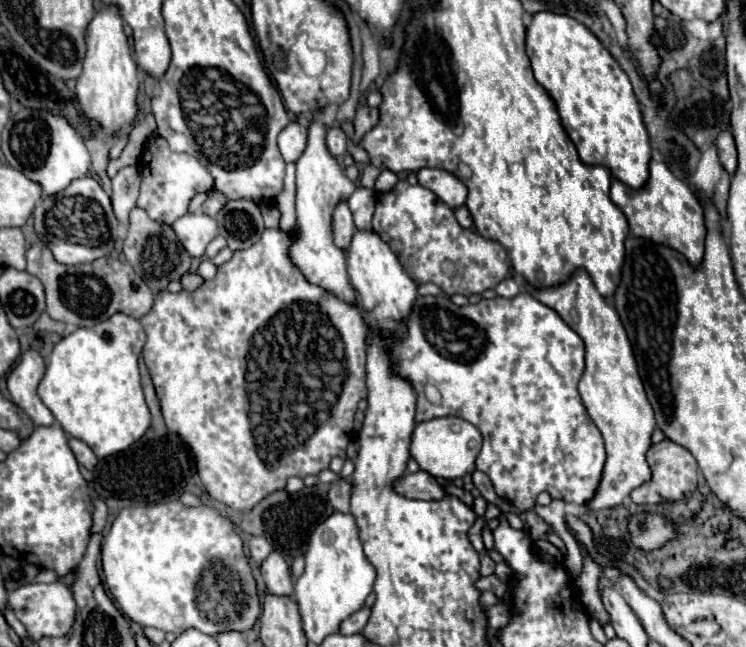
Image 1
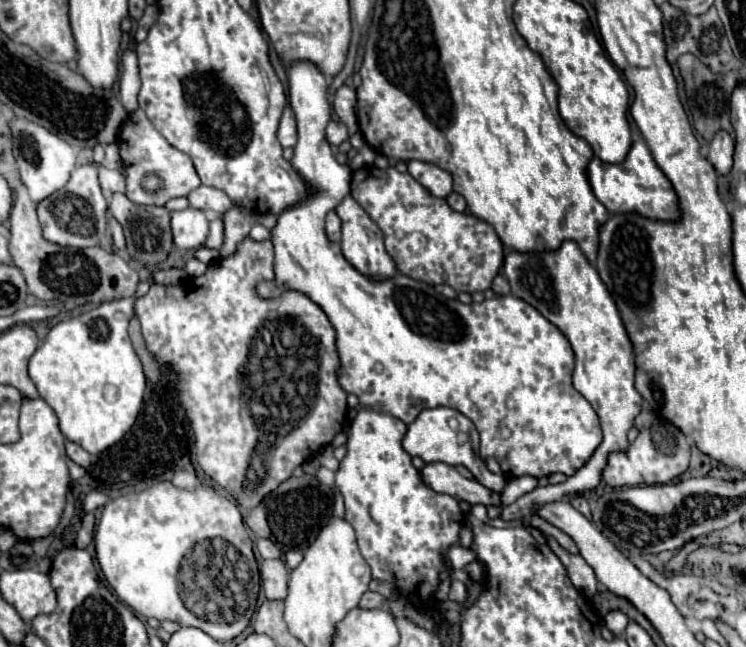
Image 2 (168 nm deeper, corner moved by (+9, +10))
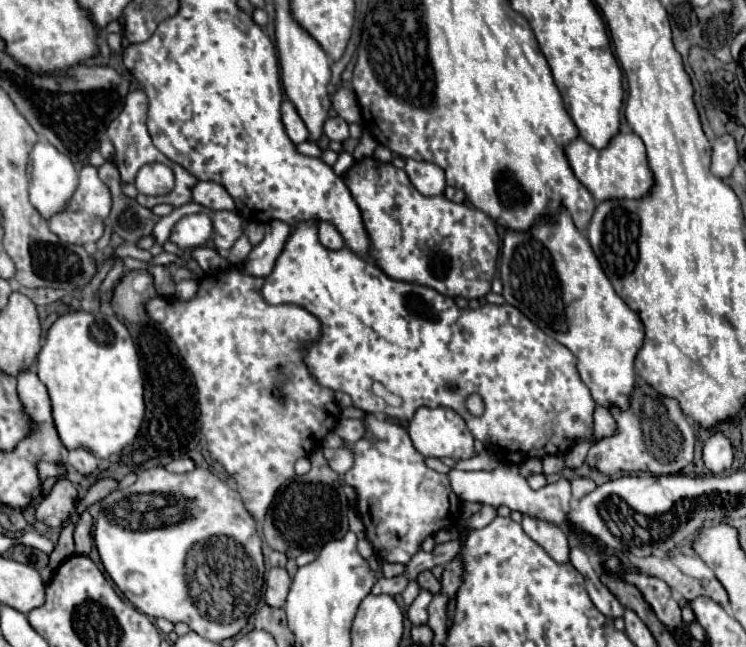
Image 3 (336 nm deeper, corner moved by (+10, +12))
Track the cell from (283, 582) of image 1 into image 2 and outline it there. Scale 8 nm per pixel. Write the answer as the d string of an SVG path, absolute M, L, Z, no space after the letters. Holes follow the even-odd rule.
M264 560L260 564L262 588L268 600L284 600L286 598L286 582L288 582L288 568L282 560Z

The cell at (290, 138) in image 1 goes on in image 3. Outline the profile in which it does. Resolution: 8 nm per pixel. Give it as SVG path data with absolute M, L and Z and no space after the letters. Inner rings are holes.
M285 100L283 106L281 106L281 114L283 114L283 126L287 130L287 136L295 142L295 144L301 144L305 140L309 140L309 130L305 126L305 122L301 120L299 112L295 110L295 106Z

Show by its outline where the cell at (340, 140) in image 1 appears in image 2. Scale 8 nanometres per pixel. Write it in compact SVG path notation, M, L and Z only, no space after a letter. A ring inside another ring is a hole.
M330 122L328 126L326 126L326 138L328 138L328 142L332 144L332 146L338 146L338 144L342 144L344 140L348 140L348 130L346 130L346 126L342 124L342 122Z

